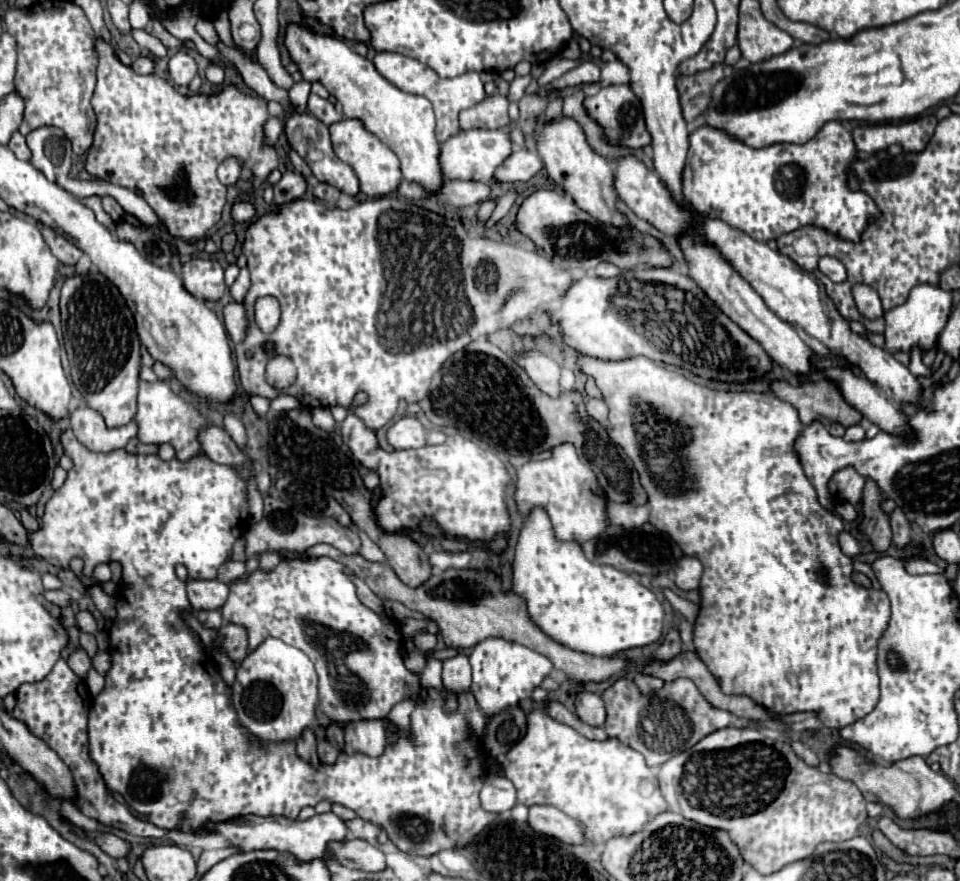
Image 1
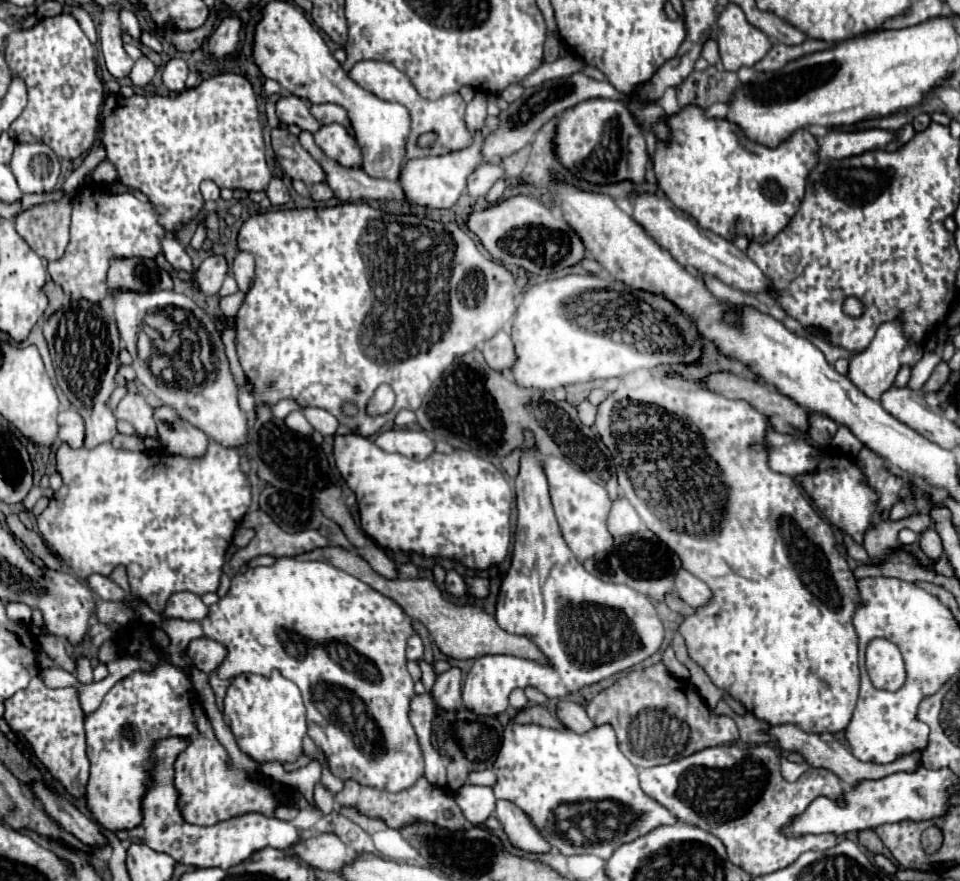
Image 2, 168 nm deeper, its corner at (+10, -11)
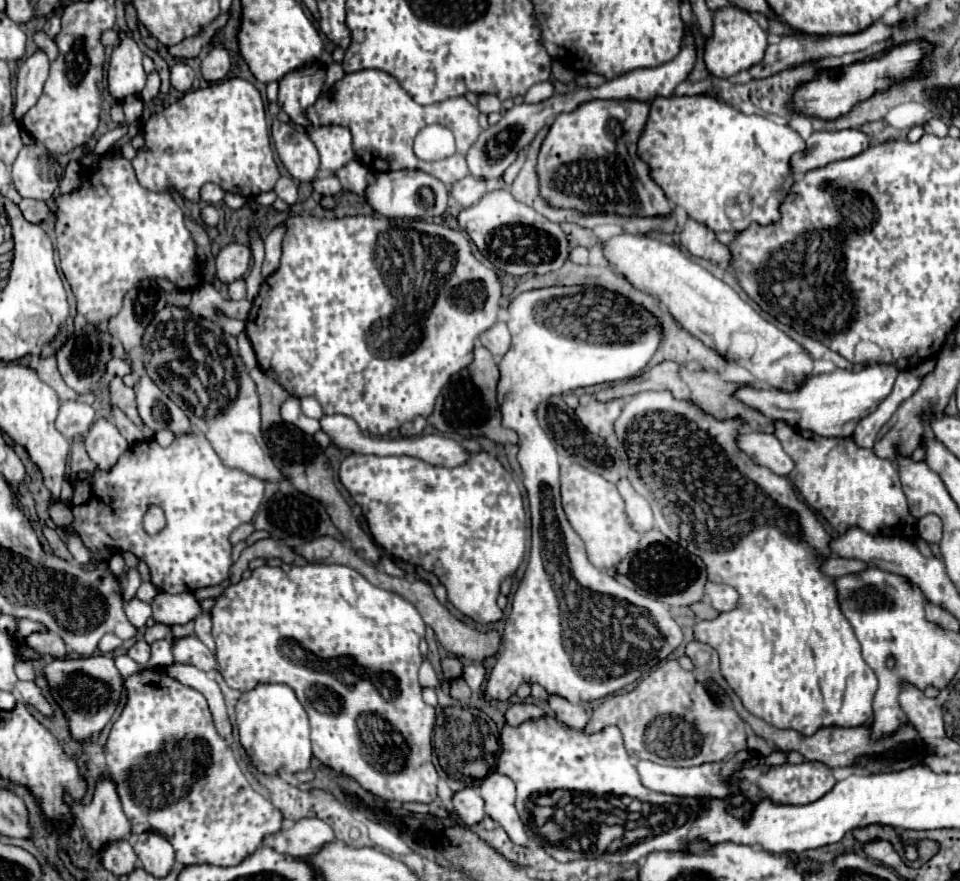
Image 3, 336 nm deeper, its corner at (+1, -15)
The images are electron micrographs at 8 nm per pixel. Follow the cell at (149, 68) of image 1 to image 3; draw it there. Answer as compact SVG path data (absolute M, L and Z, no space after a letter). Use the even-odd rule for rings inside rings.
M130 95L122 101L124 109L126 109L126 121L128 123L134 123L136 119L140 119L140 113L142 113L142 99L138 95Z

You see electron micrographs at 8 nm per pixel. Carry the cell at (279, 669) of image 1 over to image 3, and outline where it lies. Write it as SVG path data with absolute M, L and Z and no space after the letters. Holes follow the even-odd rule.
M256 685L240 695L236 703L236 725L240 743L252 765L264 775L286 775L310 767L310 725L308 715L288 685Z

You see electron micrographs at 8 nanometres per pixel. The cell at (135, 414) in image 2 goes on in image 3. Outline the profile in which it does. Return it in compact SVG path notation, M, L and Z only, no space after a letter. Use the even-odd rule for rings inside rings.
M114 377L110 383L110 395L112 401L128 415L128 419L140 427L140 415L136 409L136 393L132 387L126 387L120 377Z

